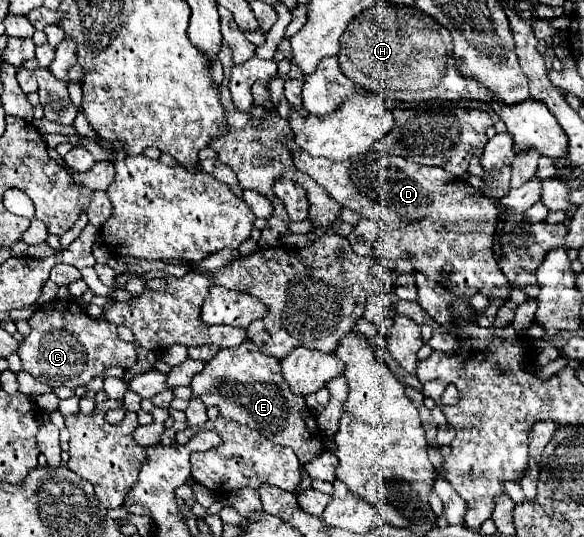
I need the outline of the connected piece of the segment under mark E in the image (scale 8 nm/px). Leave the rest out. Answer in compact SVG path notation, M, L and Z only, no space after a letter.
M249 339L241 343L241 347L219 349L217 355L205 363L205 369L193 377L189 387L207 407L219 407L223 417L261 431L261 435L277 445L291 447L299 463L309 463L325 451L325 435L321 435L317 425L317 413L307 407L303 395L293 393L285 383L279 361L265 355Z

